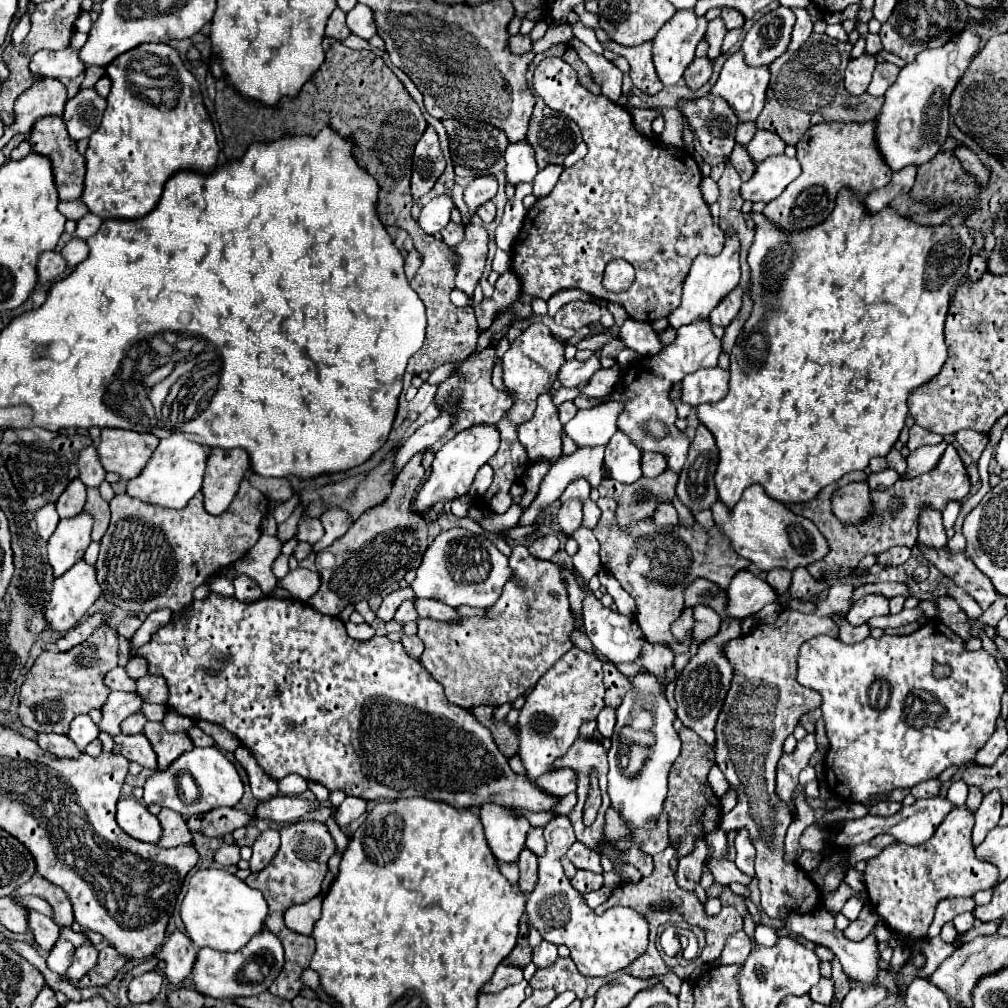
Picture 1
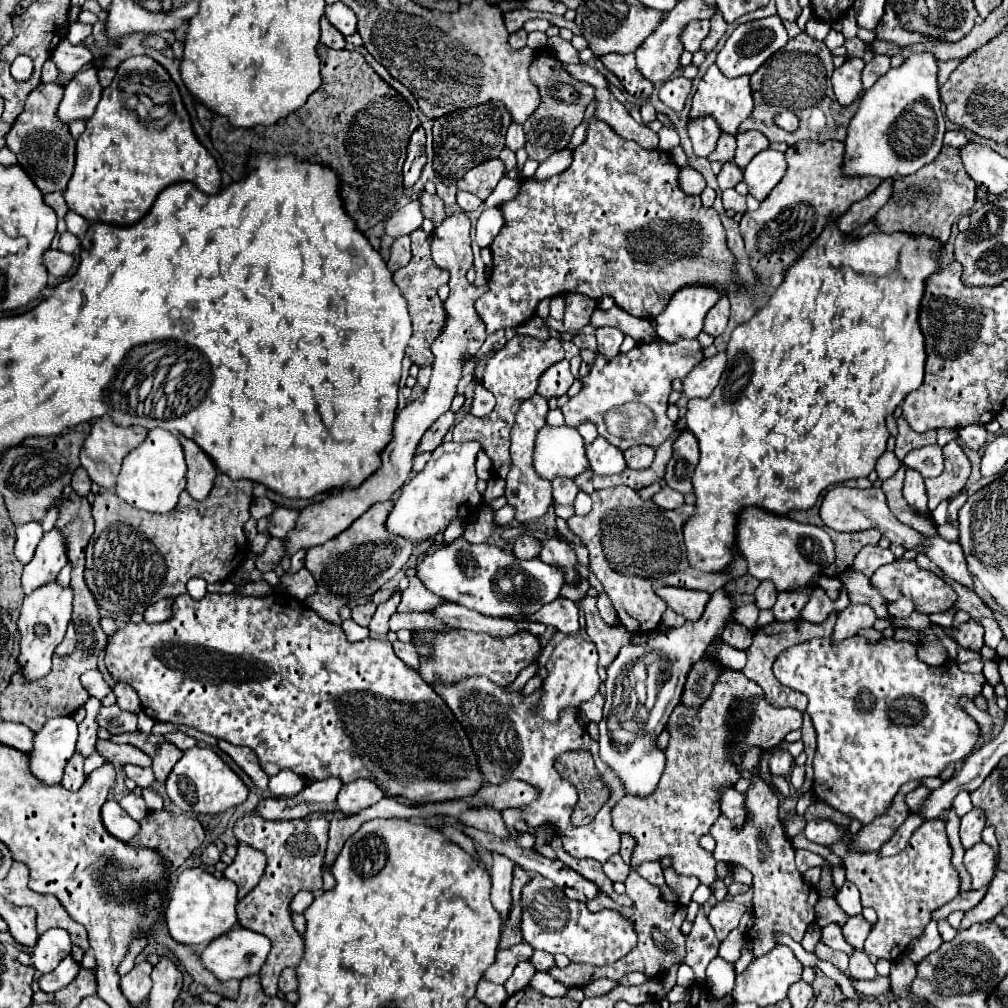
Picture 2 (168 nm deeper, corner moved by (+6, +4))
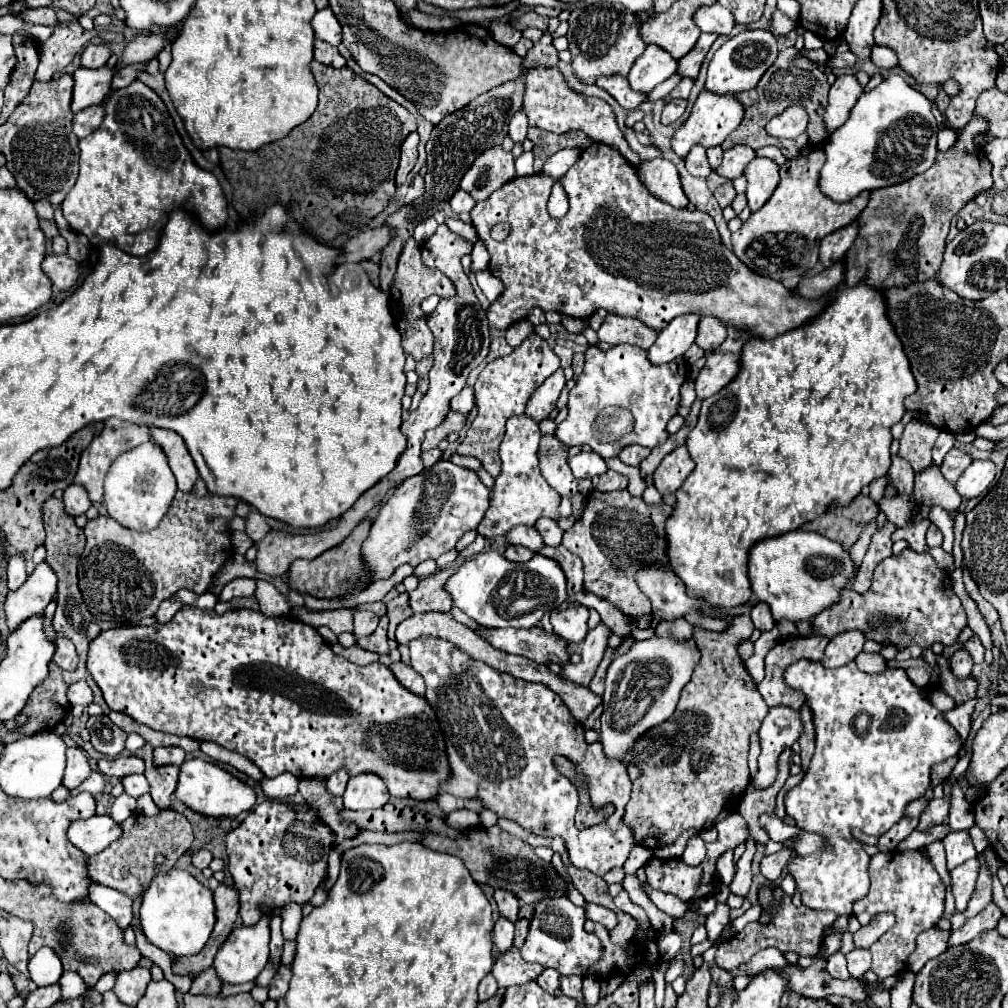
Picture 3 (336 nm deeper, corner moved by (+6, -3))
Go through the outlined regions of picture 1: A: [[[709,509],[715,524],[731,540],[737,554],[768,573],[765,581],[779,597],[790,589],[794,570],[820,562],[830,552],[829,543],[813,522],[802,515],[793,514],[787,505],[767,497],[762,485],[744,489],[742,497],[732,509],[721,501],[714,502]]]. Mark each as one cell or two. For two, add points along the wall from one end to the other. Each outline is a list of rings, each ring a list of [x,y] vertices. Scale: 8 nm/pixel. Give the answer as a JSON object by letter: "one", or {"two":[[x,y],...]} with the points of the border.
{"A":{"two":[[767,572],[770,569],[784,568],[792,573]]}}

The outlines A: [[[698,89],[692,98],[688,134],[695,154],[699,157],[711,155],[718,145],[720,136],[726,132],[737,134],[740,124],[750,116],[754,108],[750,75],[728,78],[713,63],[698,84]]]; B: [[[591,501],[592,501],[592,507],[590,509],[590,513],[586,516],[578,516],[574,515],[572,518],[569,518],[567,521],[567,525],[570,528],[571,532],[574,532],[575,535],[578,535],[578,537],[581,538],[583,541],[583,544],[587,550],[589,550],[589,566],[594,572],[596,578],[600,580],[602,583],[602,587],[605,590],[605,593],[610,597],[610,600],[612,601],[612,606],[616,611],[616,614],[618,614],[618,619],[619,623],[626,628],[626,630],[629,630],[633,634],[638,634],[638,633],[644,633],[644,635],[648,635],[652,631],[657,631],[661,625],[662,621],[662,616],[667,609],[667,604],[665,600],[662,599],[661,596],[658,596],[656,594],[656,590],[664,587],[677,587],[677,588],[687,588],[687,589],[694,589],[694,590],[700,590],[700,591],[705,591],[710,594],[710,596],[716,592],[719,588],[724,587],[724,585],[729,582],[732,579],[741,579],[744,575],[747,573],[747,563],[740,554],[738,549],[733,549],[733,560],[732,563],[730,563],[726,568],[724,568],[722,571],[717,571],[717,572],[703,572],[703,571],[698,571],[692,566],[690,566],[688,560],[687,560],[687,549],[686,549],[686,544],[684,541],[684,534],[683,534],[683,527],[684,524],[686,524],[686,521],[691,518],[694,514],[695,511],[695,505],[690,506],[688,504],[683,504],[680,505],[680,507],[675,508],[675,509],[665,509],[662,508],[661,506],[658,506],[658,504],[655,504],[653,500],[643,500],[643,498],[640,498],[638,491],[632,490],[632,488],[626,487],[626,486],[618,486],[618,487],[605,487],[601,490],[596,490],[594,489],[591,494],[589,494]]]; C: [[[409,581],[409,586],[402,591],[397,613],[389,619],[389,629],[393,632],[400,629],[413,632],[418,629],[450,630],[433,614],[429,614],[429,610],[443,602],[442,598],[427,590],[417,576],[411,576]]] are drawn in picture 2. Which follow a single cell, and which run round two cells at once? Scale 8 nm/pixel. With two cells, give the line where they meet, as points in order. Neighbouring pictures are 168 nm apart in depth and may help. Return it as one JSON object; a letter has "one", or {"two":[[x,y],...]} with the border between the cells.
{"A":{"two":[[690,118],[701,114],[710,114],[723,132]]},"B":"one","C":{"two":[[428,611],[412,611],[397,613]]}}

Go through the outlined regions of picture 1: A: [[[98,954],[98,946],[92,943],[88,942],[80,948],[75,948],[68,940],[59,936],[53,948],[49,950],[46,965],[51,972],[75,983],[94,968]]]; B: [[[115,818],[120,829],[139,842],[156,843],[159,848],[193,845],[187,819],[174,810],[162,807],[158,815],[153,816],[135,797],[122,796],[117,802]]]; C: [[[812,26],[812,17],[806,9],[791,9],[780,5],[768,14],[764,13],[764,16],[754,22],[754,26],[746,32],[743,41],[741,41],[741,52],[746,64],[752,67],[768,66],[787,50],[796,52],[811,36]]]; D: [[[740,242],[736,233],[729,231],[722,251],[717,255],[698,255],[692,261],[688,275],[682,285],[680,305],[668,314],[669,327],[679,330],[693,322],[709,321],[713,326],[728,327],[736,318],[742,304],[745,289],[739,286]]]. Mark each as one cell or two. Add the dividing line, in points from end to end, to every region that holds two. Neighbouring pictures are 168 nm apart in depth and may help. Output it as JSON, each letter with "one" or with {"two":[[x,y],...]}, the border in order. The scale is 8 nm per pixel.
{"A":{"two":[[76,948],[70,963],[63,977]]},"B":{"two":[[157,816],[161,828],[157,843]]},"C":{"two":[[793,9],[795,19],[787,49]]},"D":{"two":[[738,286],[736,285],[713,308],[709,314],[709,320]]}}

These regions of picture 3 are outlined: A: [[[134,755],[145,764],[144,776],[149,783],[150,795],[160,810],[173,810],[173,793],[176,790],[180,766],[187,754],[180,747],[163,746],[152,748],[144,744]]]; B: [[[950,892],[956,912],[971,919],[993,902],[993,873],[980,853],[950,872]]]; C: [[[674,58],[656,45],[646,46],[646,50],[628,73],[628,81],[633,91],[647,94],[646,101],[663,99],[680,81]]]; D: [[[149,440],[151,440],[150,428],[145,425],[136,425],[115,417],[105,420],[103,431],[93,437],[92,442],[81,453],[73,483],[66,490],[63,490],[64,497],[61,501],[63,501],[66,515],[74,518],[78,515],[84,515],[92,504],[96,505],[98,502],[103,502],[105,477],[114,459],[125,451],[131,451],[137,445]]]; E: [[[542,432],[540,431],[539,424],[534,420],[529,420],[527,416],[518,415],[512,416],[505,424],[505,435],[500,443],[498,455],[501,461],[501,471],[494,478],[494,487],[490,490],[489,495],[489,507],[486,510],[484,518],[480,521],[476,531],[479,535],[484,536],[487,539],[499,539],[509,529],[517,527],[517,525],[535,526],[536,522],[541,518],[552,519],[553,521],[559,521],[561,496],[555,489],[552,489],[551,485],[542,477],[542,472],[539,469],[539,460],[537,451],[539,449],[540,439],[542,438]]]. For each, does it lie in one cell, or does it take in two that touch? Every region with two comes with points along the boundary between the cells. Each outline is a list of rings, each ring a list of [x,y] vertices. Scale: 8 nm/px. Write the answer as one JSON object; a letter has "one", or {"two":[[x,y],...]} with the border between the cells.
{"A":{"two":[[153,748],[152,764],[154,766],[158,767],[163,764],[179,766]]},"B":{"two":[[976,858],[978,867],[976,869],[975,885],[964,911]]},"C":{"two":[[675,73],[662,80],[647,94]]},"D":{"two":[[73,482],[83,487],[92,503]]},"E":"one"}

